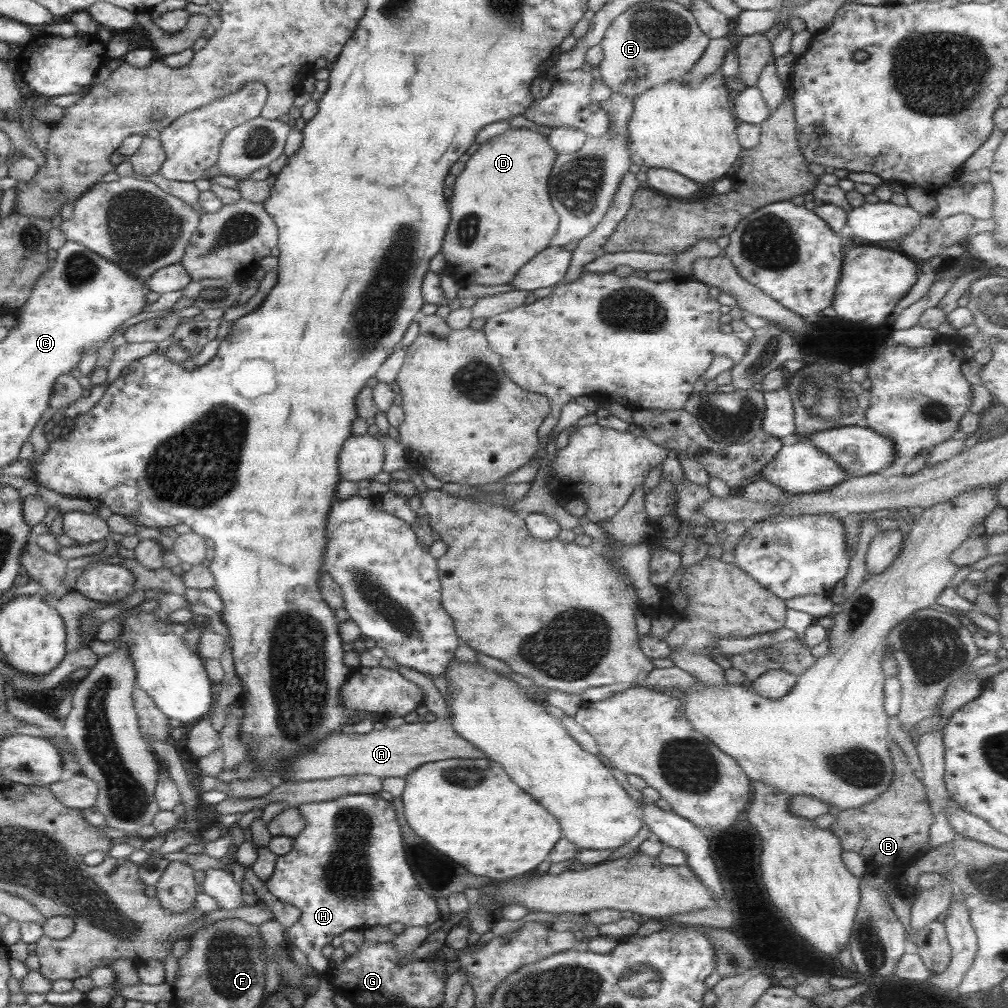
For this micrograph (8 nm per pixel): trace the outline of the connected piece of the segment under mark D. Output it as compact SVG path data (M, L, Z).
M508 128L501 135L491 137L485 143L470 155L469 159L465 161L463 170L455 177L452 183L452 194L448 202L448 211L450 214L448 225L441 241L441 247L438 254L445 259L446 270L450 272L458 283L462 286L469 284L478 284L479 286L497 286L508 284L513 280L517 271L523 266L531 257L537 255L541 250L549 247L550 238L556 233L558 227L558 216L549 200L548 193L548 174L551 172L552 164L554 163L556 154L549 146L545 136L529 130L526 128Z

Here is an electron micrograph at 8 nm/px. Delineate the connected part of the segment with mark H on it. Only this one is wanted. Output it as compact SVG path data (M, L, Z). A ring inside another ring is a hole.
M373 793L345 795L325 802L300 804L296 808L305 826L293 838L291 850L277 855L272 873L265 877L265 884L273 898L299 910L297 921L284 928L285 942L305 955L307 965L314 972L323 975L327 970L328 960L321 956L321 949L342 932L387 927L393 922L404 927L427 927L438 919L440 913L435 899L418 887L405 862L399 824L387 796Z

